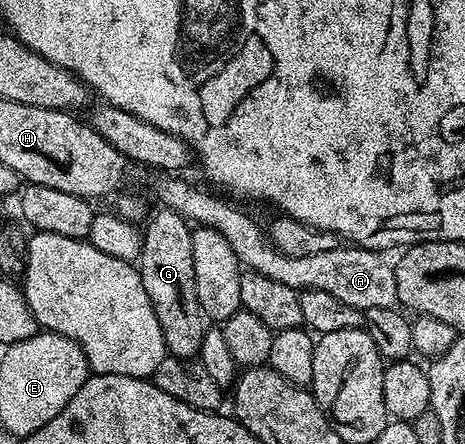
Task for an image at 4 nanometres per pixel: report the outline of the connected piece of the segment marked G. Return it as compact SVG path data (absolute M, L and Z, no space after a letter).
M156 208L146 218L148 227L142 230L144 243L140 249L138 269L142 288L146 288L146 296L150 296L150 304L154 308L154 316L158 316L158 324L162 328L165 351L173 358L196 358L202 348L202 336L206 329L206 319L198 304L198 292L194 288L194 248L192 247L192 230L189 223L178 212Z

